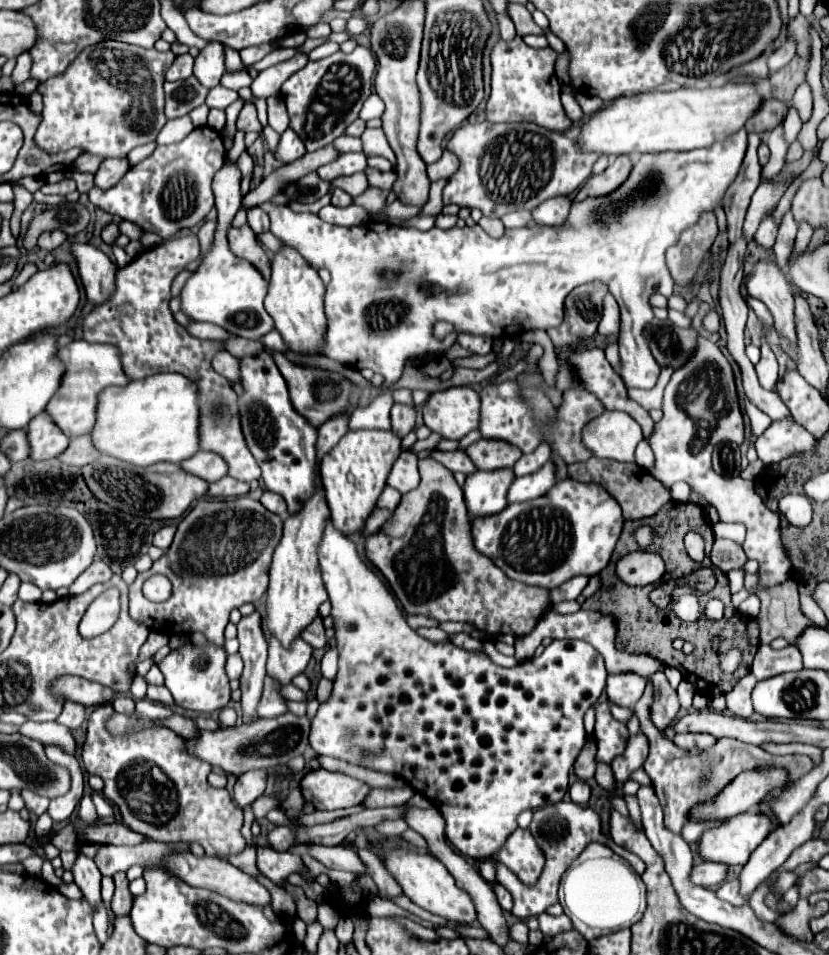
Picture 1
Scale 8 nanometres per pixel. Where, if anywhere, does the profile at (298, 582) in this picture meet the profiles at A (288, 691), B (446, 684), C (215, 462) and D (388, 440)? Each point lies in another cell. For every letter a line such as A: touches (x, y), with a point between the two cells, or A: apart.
A: apart
B: touches (318, 560)
C: apart
D: touches (325, 497)

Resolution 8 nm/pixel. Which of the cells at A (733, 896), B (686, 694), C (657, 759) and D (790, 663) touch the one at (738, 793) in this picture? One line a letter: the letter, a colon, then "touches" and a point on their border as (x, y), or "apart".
A: apart
B: apart
C: touches (734, 778)
D: apart

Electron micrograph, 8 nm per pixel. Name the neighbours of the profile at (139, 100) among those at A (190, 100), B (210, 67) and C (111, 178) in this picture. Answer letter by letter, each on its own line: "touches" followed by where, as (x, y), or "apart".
A: touches (164, 101)
B: apart
C: touches (116, 157)

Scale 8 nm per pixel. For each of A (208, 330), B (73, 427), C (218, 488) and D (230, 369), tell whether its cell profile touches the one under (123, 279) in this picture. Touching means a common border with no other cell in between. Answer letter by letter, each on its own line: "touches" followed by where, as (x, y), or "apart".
A: touches (202, 338)
B: touches (114, 347)
C: touches (237, 479)
D: touches (216, 370)

